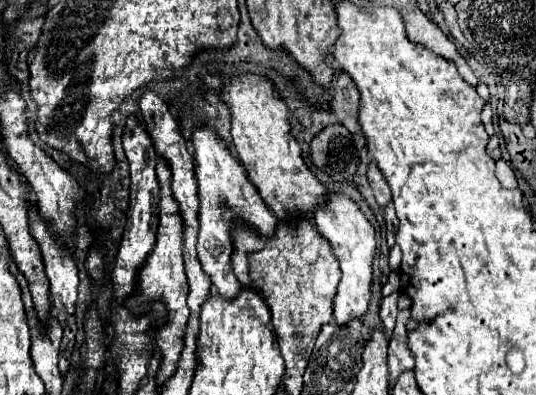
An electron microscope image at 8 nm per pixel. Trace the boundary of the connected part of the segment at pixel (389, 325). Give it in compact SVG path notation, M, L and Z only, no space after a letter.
M392 292L390 296L382 298L382 302L380 302L380 320L382 320L388 336L394 328L394 322L396 322L396 314L398 314L396 304L398 304L398 292Z

